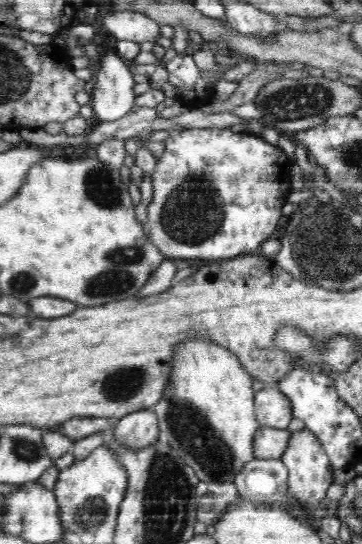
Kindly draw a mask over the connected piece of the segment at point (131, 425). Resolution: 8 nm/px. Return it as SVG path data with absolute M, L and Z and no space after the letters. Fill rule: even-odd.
M153 408L126 414L118 420L113 436L125 446L139 449L160 440L158 417Z

